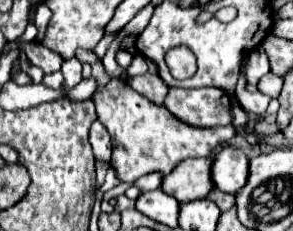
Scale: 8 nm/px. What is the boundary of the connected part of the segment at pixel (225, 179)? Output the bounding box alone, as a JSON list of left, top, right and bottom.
[213,145,249,193]

